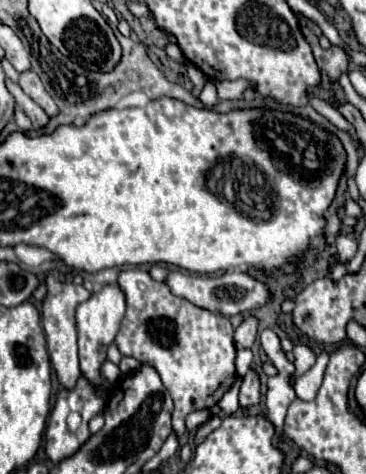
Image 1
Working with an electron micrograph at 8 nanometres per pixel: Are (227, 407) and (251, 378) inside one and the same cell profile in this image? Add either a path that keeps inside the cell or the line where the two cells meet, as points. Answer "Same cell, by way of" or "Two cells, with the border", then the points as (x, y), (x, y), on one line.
Two cells, with the border (241, 411), (239, 405), (239, 391), (240, 386), (242, 385), (242, 378)

